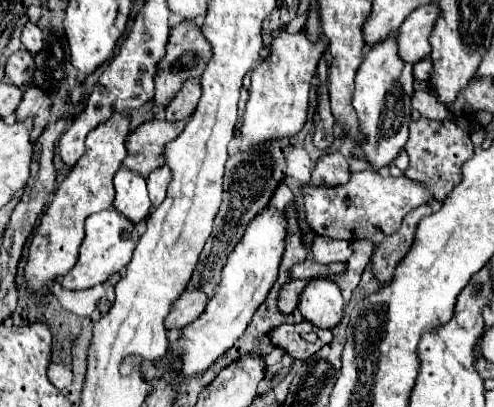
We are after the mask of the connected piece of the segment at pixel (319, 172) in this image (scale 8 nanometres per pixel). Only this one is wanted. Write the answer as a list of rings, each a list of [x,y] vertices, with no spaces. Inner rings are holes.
[[[325,154],[319,158],[313,174],[311,184],[313,186],[339,186],[349,180],[349,166],[343,154]]]

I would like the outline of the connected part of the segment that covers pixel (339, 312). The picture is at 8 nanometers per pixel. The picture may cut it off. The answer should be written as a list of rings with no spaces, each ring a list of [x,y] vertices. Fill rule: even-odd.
[[[313,278],[301,292],[297,310],[317,328],[333,328],[343,316],[345,300],[339,286],[327,278]]]

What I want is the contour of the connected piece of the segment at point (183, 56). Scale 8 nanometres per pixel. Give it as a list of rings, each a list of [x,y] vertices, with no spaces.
[[[183,20],[175,28],[171,28],[169,44],[167,44],[167,54],[165,60],[161,60],[161,68],[157,72],[157,98],[155,98],[155,112],[159,108],[165,108],[167,102],[173,98],[173,94],[183,86],[185,80],[189,78],[201,78],[205,66],[209,64],[213,56],[213,48],[207,42],[207,38],[201,34],[199,24],[193,20]]]

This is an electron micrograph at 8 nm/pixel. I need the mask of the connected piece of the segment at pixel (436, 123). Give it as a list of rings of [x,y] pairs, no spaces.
[[[429,118],[409,124],[409,140],[405,150],[409,154],[409,168],[405,170],[405,176],[427,184],[439,202],[445,200],[447,194],[461,182],[461,166],[475,154],[469,134],[463,132],[455,122]]]

